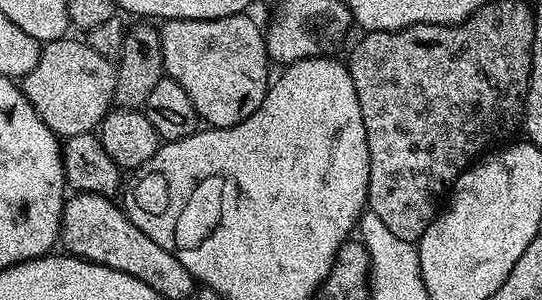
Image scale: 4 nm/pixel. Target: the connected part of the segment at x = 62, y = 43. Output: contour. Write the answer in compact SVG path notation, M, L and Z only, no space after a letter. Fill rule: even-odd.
M64 35L40 48L37 67L21 78L21 88L45 127L53 130L56 137L66 139L98 130L103 118L111 112L115 71L112 58L97 55L86 40L74 41L71 35Z

